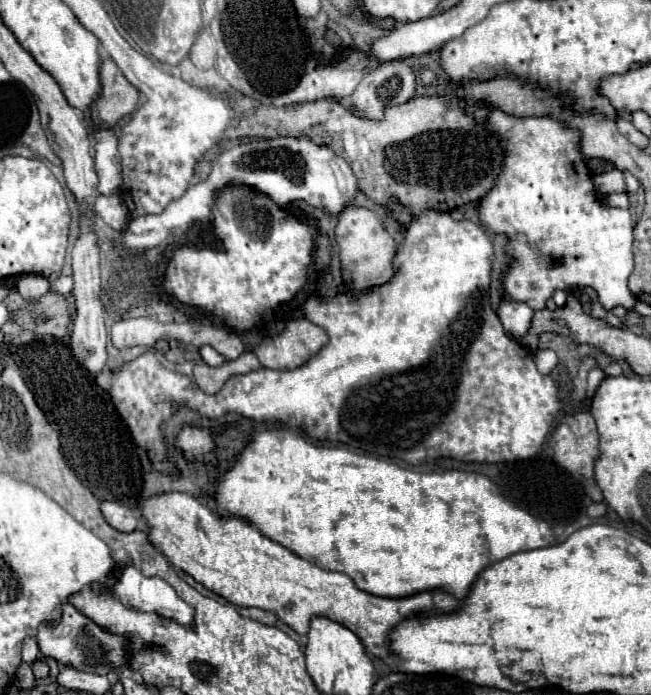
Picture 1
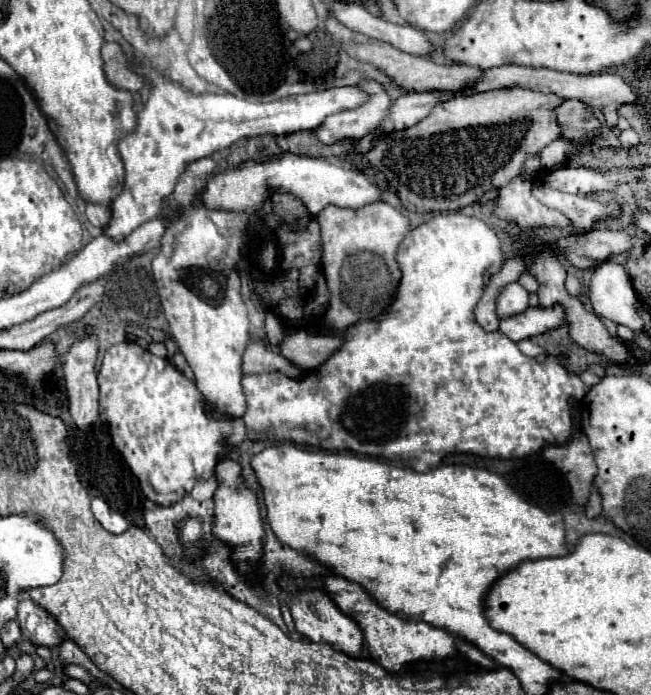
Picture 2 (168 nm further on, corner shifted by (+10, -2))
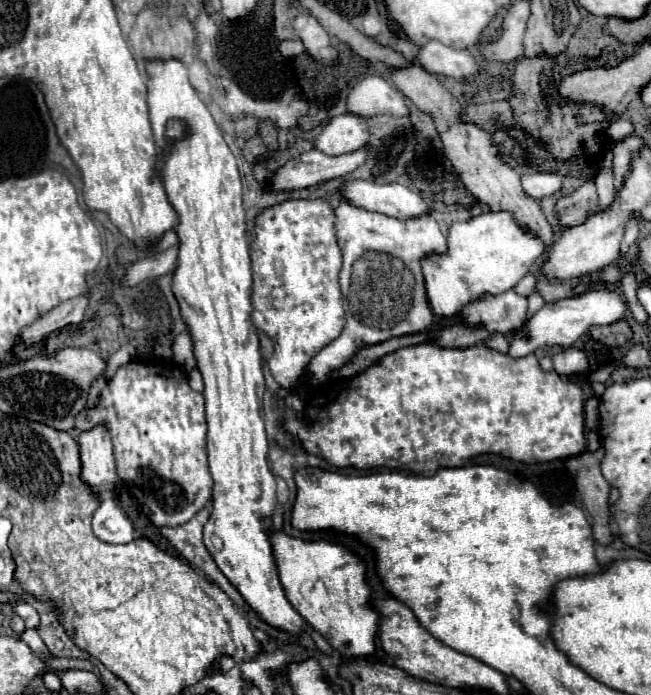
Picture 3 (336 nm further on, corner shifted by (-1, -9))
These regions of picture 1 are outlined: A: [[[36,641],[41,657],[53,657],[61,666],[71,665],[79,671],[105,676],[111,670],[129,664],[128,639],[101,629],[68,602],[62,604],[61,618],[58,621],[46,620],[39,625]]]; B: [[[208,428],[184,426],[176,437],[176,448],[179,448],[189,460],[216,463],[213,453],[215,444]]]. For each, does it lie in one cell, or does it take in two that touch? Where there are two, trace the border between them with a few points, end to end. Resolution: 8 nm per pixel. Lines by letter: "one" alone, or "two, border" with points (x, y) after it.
A: one
B: one

